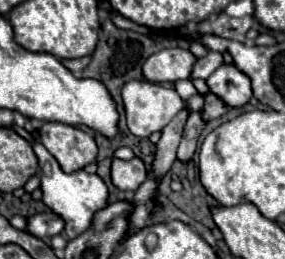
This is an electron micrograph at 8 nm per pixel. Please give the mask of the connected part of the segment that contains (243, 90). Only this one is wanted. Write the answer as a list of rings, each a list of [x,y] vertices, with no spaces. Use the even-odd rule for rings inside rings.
[[[223,64],[219,66],[209,78],[207,84],[211,88],[213,94],[221,96],[227,104],[231,104],[233,108],[245,106],[251,98],[251,82],[247,80],[247,76],[243,76],[243,72],[239,72],[235,68],[235,64]]]

